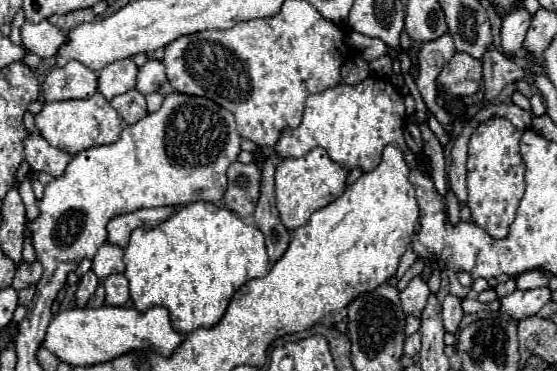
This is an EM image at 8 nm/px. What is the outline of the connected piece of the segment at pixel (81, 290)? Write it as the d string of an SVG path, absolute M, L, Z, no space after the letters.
M88 271L82 279L80 279L80 285L78 285L78 291L76 291L76 307L86 307L88 299L94 295L98 287L98 279L92 271Z

